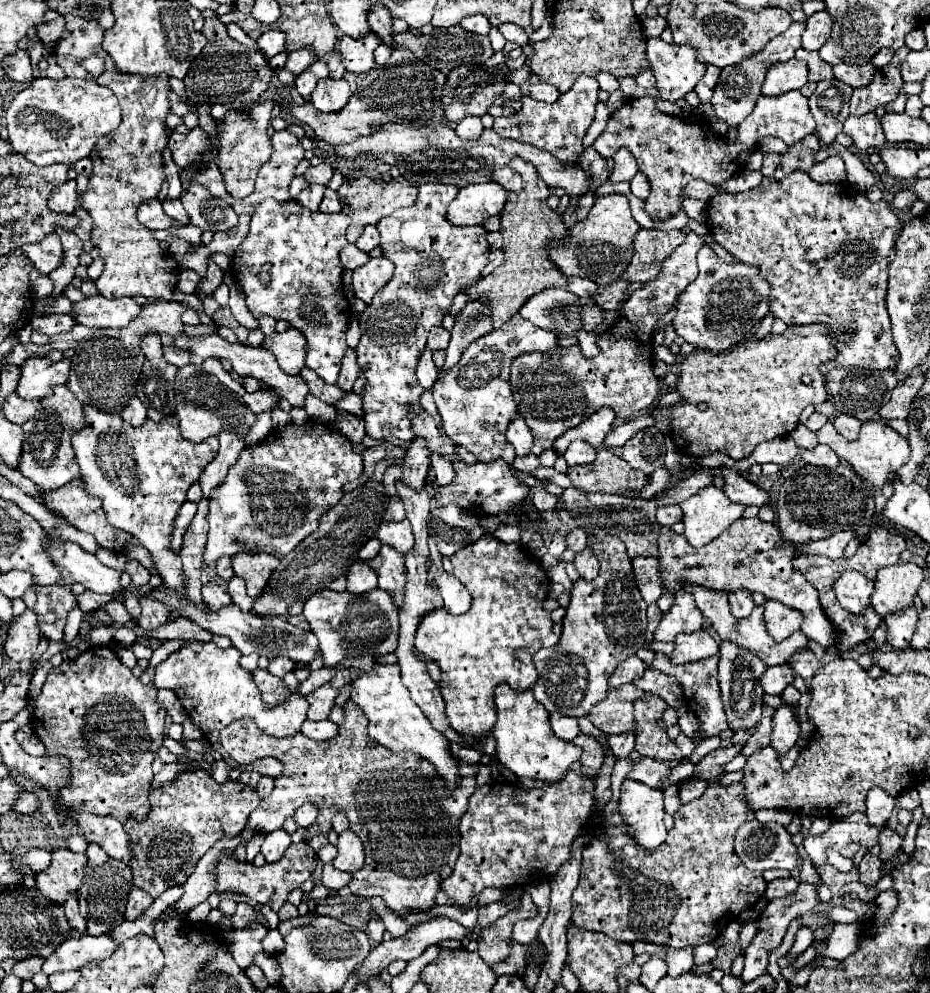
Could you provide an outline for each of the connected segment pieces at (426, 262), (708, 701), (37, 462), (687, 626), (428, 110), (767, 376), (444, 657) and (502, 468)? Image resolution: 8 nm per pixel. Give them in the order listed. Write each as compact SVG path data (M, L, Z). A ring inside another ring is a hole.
M422 183L418 199L412 207L398 209L392 215L380 219L378 223L384 257L388 257L396 265L396 269L388 285L374 295L368 309L360 315L362 339L358 343L356 353L358 353L358 365L366 375L366 387L360 393L364 409L362 419L366 423L366 435L372 439L384 439L384 437L396 437L400 441L414 439L414 433L410 431L410 419L406 419L406 407L420 409L418 399L424 389L420 387L414 371L416 371L416 361L426 345L428 331L434 325L442 323L442 317L450 311L458 291L478 281L482 269L488 263L490 245L486 241L486 229L482 225L456 227L446 219L446 207L456 199L458 191L460 189L456 185Z
M654 653L654 661L650 663L652 669L658 669L666 675L674 675L682 687L684 693L684 705L700 719L700 729L696 731L696 735L692 737L692 741L698 745L702 741L702 737L710 737L710 735L720 735L722 731L730 729L730 723L726 719L724 707L722 707L722 699L720 699L720 687L718 687L718 657L712 659L712 663L686 663L686 665L672 665L670 657L666 657L664 653Z
M58 387L54 395L42 399L40 409L32 419L28 419L24 429L24 443L22 443L22 467L20 473L28 479L32 479L38 489L52 491L58 487L64 487L66 483L74 481L78 477L78 465L74 461L74 449L72 449L72 435L84 427L84 413L82 403L74 397L74 393L68 387Z
M678 591L674 595L672 609L662 617L658 629L654 631L654 641L674 641L680 633L694 633L702 629L704 617L698 611L694 597L688 591Z
M398 47L392 51L388 63L384 67L374 67L366 75L358 75L356 81L362 81L354 95L350 97L348 105L334 113L322 113L314 105L292 105L290 115L296 117L302 125L308 125L316 137L338 145L338 143L352 143L358 137L372 135L378 127L386 123L408 123L412 127L436 127L448 125L448 119L442 109L444 85L448 75L420 59L414 57L412 51Z
M824 323L788 327L782 335L766 335L760 341L750 339L726 353L696 351L688 355L682 361L676 385L686 403L672 407L672 437L678 451L692 457L722 451L732 459L744 459L762 441L790 435L796 429L798 417L806 405L826 401L828 395L824 389L824 375L818 371L818 367L830 359L836 359L836 355L836 335ZM804 375L810 377L810 383L802 381ZM696 403L706 403L706 409L700 411Z
M484 535L478 543L456 551L450 561L456 579L460 579L472 595L472 607L460 617L438 609L434 615L426 615L416 631L418 653L434 659L442 669L438 685L446 703L448 721L458 735L490 735L496 723L496 685L508 683L516 691L532 689L538 679L532 655L560 641L552 631L554 623L550 613L542 609L550 579L536 561L526 557L520 545L502 543L494 535Z
M460 457L454 461L454 471L456 471L456 479L440 489L442 495L442 505L446 503L458 503L462 505L462 509L470 511L470 513L488 513L488 515L496 515L500 511L510 511L514 505L518 505L520 501L526 499L530 487L524 485L520 479L516 479L510 471L510 465L504 459L496 459L494 463L476 463L476 465L466 465L464 461L460 461Z

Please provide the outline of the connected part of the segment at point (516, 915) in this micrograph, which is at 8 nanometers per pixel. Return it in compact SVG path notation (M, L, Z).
M524 893L520 905L512 911L508 911L502 919L494 921L492 925L484 927L480 931L478 937L478 953L484 959L484 963L494 965L500 961L506 961L506 957L510 955L512 949L512 927L518 919L524 917L536 917L538 915L538 907L534 907L532 899L528 893Z

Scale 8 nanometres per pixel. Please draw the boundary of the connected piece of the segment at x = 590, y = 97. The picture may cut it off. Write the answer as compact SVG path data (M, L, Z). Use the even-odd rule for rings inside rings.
M582 75L576 79L572 89L562 93L558 97L558 101L554 101L554 103L536 101L536 99L524 95L520 99L522 109L512 117L496 117L492 129L504 139L528 143L542 151L552 153L562 165L576 165L584 151L582 137L586 135L588 127L594 121L594 107L598 103L598 91L600 91L598 81L594 77Z

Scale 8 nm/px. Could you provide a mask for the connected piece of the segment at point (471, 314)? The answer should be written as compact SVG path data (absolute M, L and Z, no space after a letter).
M474 299L468 301L454 319L456 319L456 323L454 323L454 329L452 329L450 345L446 349L444 369L454 367L454 363L458 363L460 355L464 353L464 349L472 341L476 341L478 337L482 337L482 335L486 335L494 329L492 311L482 301L474 301Z

